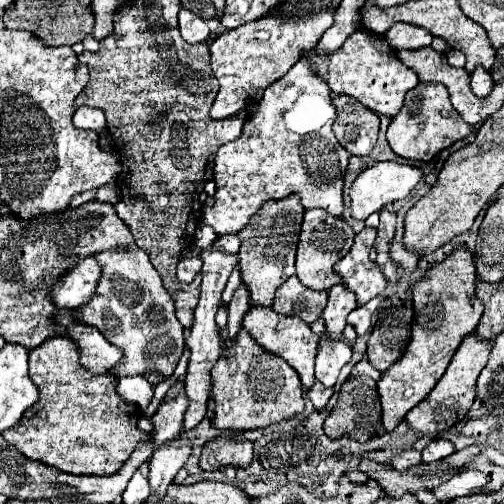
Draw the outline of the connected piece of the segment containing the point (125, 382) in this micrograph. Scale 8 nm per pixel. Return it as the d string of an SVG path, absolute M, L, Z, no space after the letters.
M126 376L126 378L120 378L118 394L120 394L126 402L134 402L134 404L138 404L142 410L146 410L146 406L148 406L150 400L152 400L154 388L152 388L152 384L150 384L148 380L144 380L142 376Z

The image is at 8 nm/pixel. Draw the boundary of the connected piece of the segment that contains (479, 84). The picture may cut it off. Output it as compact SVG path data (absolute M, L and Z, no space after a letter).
M476 66L476 70L472 72L472 92L476 96L488 96L492 86L494 86L494 82L492 82L492 76L488 74L488 70Z

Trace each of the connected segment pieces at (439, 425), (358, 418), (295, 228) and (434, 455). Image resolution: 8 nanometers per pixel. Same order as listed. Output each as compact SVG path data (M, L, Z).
M474 332L468 334L466 340L458 346L452 362L448 364L448 368L444 372L444 380L440 380L440 384L436 384L436 388L432 390L432 396L428 396L428 400L422 400L416 408L412 408L412 412L408 412L406 422L410 424L410 428L418 430L420 434L434 436L438 432L452 428L456 422L464 420L474 402L474 396L476 396L474 388L476 388L478 372L486 366L490 350L492 350L492 342L476 340Z
M352 376L342 384L338 402L332 408L330 416L324 420L324 432L328 438L348 436L348 438L354 438L360 442L366 442L372 436L378 436L384 432L378 390L376 390L376 382L370 376Z
M286 196L282 200L270 200L264 204L252 220L238 232L242 248L238 252L238 270L244 284L250 290L254 306L272 306L274 292L294 274L294 254L300 236L300 224L304 218L304 206L298 196Z
M436 438L422 450L422 464L430 464L430 462L436 462L436 460L442 460L442 458L450 456L452 452L454 452L454 446L448 440Z

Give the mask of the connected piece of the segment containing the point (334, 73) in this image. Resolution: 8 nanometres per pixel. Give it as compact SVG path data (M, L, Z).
M366 28L354 32L346 38L340 50L336 50L330 56L316 56L308 52L312 58L312 70L326 80L332 94L348 94L360 100L364 106L368 106L372 112L380 116L394 118L396 112L400 112L404 104L404 96L408 90L416 88L418 76L416 72L408 70L404 64L400 64L400 58L396 52L388 46L382 34L368 32Z

